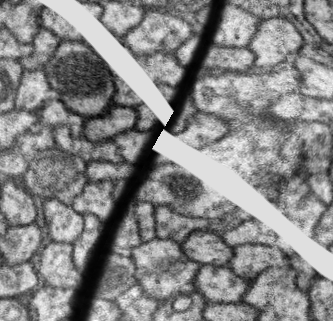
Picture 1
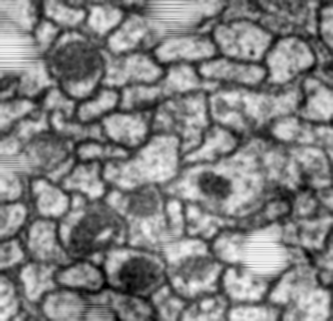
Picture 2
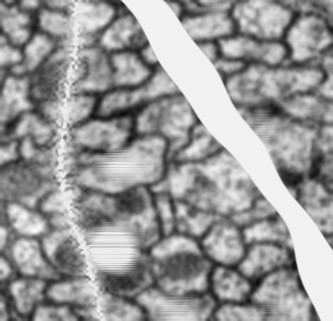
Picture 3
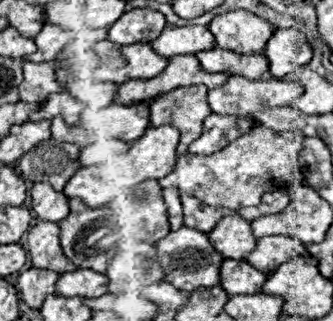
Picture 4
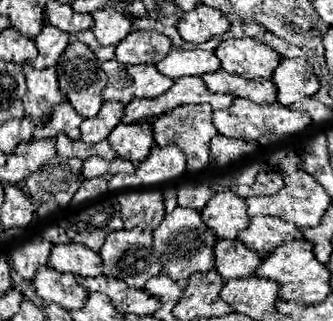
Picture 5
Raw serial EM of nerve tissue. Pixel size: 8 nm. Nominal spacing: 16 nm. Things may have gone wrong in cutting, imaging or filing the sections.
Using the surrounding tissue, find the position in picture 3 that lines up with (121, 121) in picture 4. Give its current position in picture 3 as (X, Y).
(101, 134)

